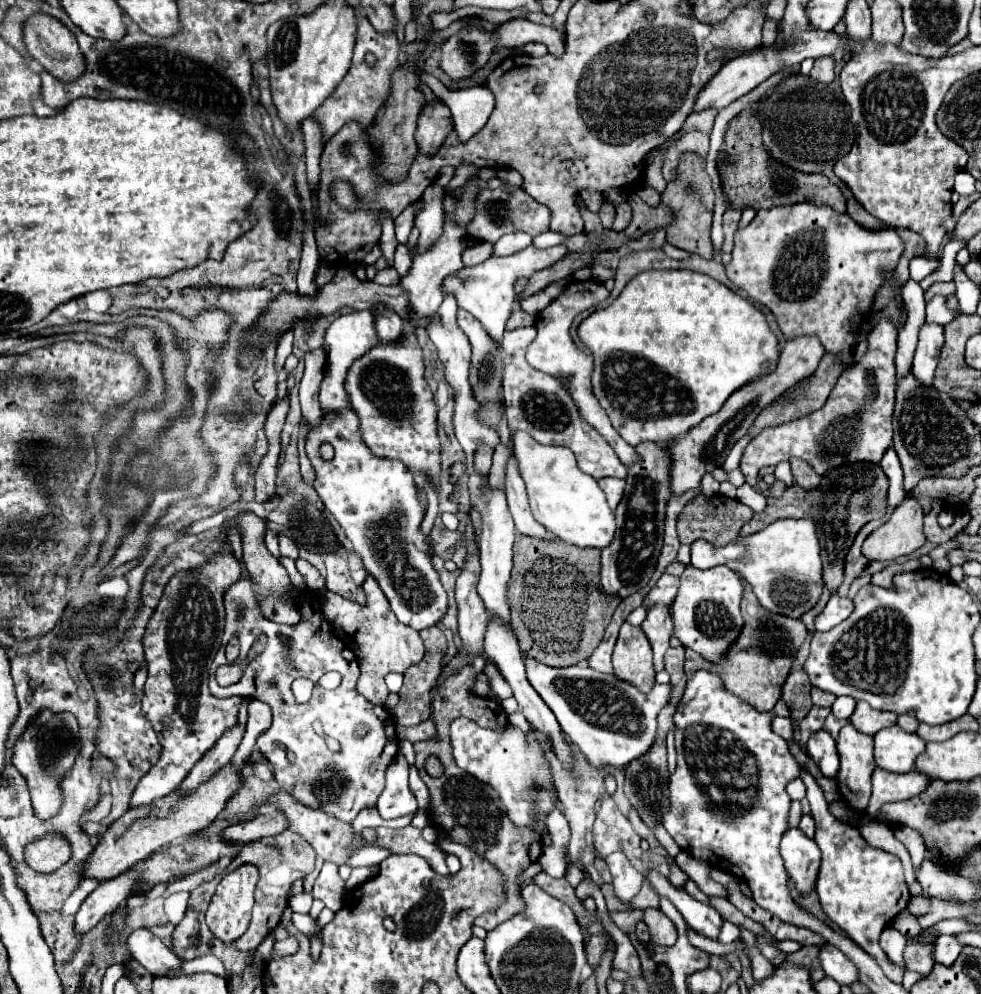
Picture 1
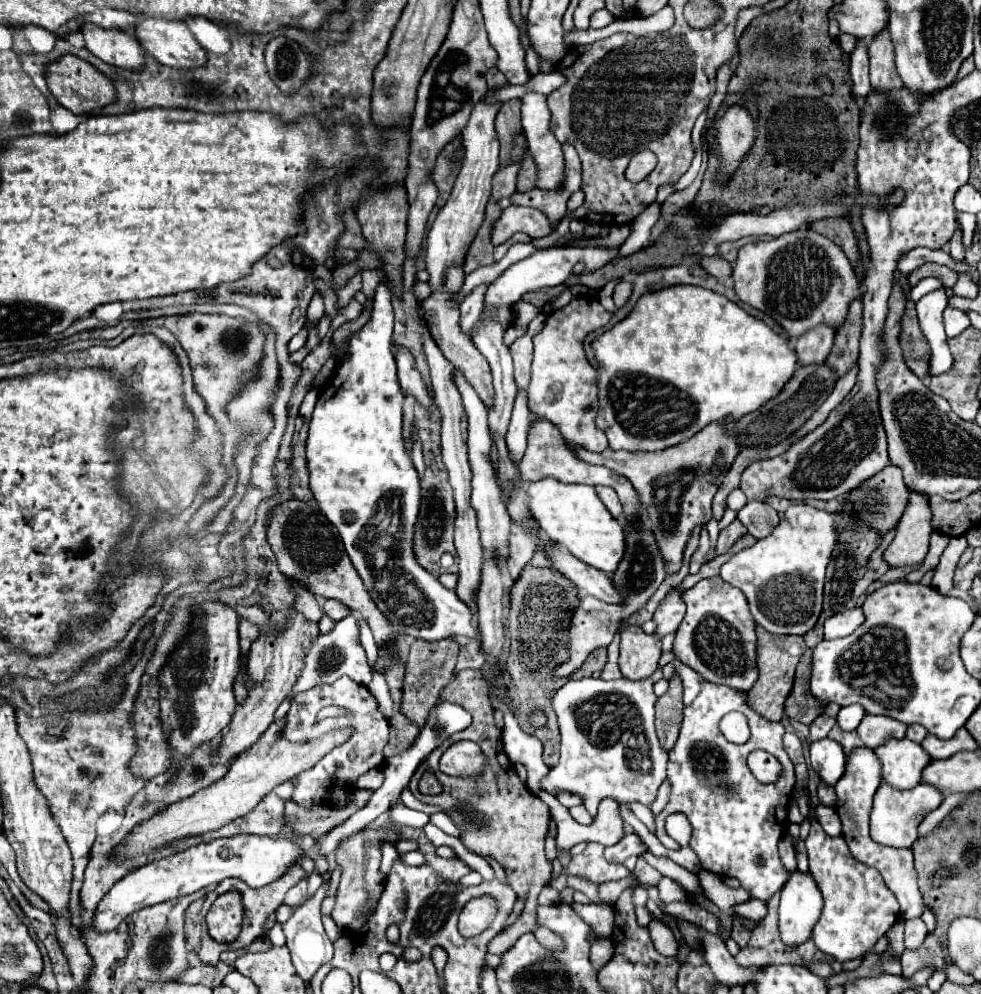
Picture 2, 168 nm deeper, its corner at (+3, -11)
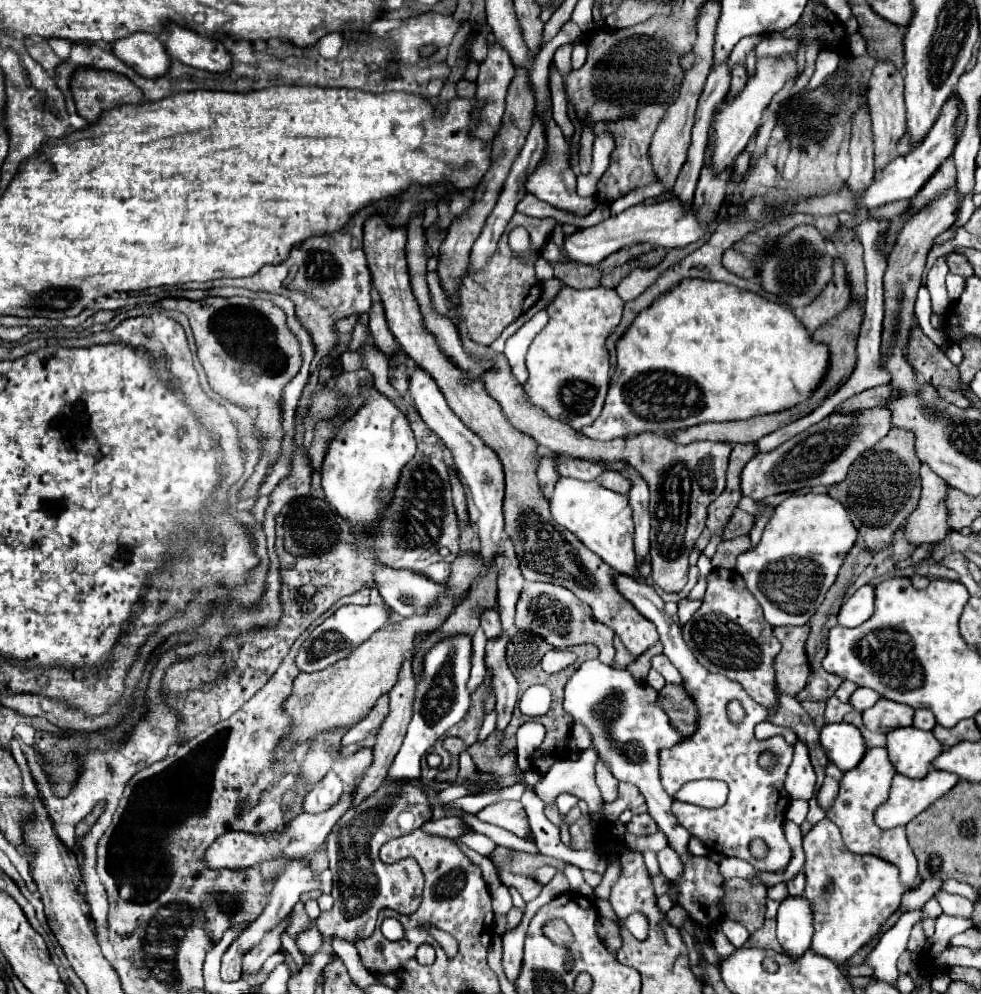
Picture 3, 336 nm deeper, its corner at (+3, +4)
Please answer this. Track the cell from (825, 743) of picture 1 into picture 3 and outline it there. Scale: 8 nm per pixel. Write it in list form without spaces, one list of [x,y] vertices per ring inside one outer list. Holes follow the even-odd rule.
[[[826,724],[820,732],[820,744],[828,760],[842,772],[852,770],[864,756],[866,746],[860,730],[852,724]]]

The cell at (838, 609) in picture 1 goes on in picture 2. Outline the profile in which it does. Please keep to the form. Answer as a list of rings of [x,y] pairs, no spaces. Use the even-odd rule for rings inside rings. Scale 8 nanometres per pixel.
[[[860,607],[842,611],[842,613],[836,613],[834,617],[826,619],[826,623],[824,623],[824,637],[826,637],[826,639],[848,637],[848,635],[854,633],[862,623],[864,623],[864,613],[862,613]]]

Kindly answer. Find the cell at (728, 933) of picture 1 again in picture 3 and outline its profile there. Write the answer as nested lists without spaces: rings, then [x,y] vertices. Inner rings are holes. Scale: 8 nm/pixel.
[[[724,920],[724,922],[722,922],[722,930],[724,930],[726,938],[728,938],[736,948],[742,948],[744,942],[748,940],[748,936],[750,936],[748,930],[746,930],[742,924],[732,922],[732,920]]]

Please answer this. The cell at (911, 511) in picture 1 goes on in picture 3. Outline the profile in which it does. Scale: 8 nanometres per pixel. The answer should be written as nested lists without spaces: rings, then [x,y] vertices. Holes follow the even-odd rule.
[[[926,464],[920,466],[920,480],[922,480],[922,494],[918,508],[910,514],[904,526],[904,536],[914,546],[934,544],[944,540],[948,532],[946,522],[946,482],[938,478]]]

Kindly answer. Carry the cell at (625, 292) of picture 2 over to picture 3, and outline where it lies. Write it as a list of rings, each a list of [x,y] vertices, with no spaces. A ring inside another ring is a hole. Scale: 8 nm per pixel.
[[[636,268],[634,272],[630,272],[630,274],[616,286],[618,296],[620,296],[624,302],[632,300],[634,296],[642,294],[642,292],[646,290],[646,286],[650,286],[650,284],[658,278],[660,272],[662,272],[662,270],[658,270],[658,268],[640,268],[640,270]]]

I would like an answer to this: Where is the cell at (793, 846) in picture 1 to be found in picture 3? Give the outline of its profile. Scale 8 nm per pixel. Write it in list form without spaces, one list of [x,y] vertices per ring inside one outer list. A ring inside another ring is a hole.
[[[786,896],[780,902],[776,922],[778,942],[782,944],[784,952],[794,958],[802,956],[810,948],[810,940],[814,934],[810,900],[804,900],[804,896]]]

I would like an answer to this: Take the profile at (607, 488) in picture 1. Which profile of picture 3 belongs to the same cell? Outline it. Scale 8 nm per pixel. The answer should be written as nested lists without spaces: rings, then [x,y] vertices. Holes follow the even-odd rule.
[[[608,470],[608,472],[600,474],[600,476],[596,478],[596,482],[602,484],[604,488],[608,488],[608,490],[618,492],[618,494],[628,494],[628,490],[630,490],[630,482],[628,482],[626,478],[622,478],[622,476],[618,476],[618,474],[620,474],[620,472]]]

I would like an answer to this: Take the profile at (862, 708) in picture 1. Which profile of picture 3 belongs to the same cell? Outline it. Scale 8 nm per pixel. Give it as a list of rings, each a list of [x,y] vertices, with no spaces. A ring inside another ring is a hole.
[[[880,698],[874,706],[862,712],[864,726],[870,732],[880,732],[880,734],[888,734],[890,730],[900,726],[910,726],[912,716],[914,716],[914,708],[886,698]]]

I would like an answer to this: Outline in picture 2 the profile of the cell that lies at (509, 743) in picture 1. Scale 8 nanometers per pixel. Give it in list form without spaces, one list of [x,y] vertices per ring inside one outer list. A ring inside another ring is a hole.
[[[458,741],[440,759],[440,771],[456,777],[476,775],[484,767],[484,755],[476,743]]]

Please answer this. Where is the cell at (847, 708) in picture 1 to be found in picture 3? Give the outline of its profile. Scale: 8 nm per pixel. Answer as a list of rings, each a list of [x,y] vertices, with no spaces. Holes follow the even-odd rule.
[[[858,688],[852,696],[850,696],[850,706],[858,712],[864,712],[866,708],[874,706],[880,700],[880,694],[870,690],[870,688]]]

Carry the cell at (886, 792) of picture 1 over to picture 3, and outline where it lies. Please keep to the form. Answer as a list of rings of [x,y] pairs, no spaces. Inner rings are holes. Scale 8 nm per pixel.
[[[930,770],[928,776],[924,778],[906,778],[902,774],[896,774],[890,786],[890,796],[886,800],[886,804],[880,804],[876,814],[874,814],[874,822],[880,828],[896,828],[896,826],[906,826],[914,816],[918,816],[920,812],[924,812],[928,806],[932,806],[938,798],[942,798],[960,778],[952,772],[942,772],[942,770]]]

